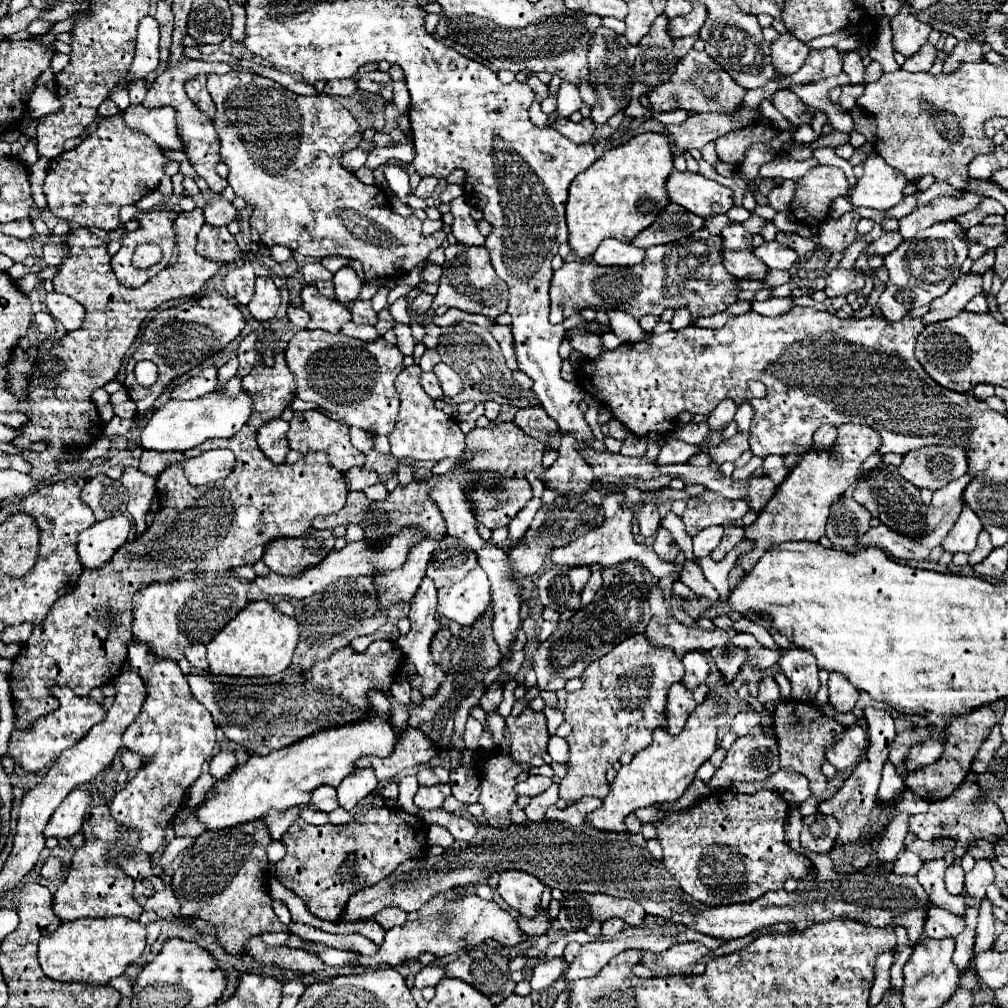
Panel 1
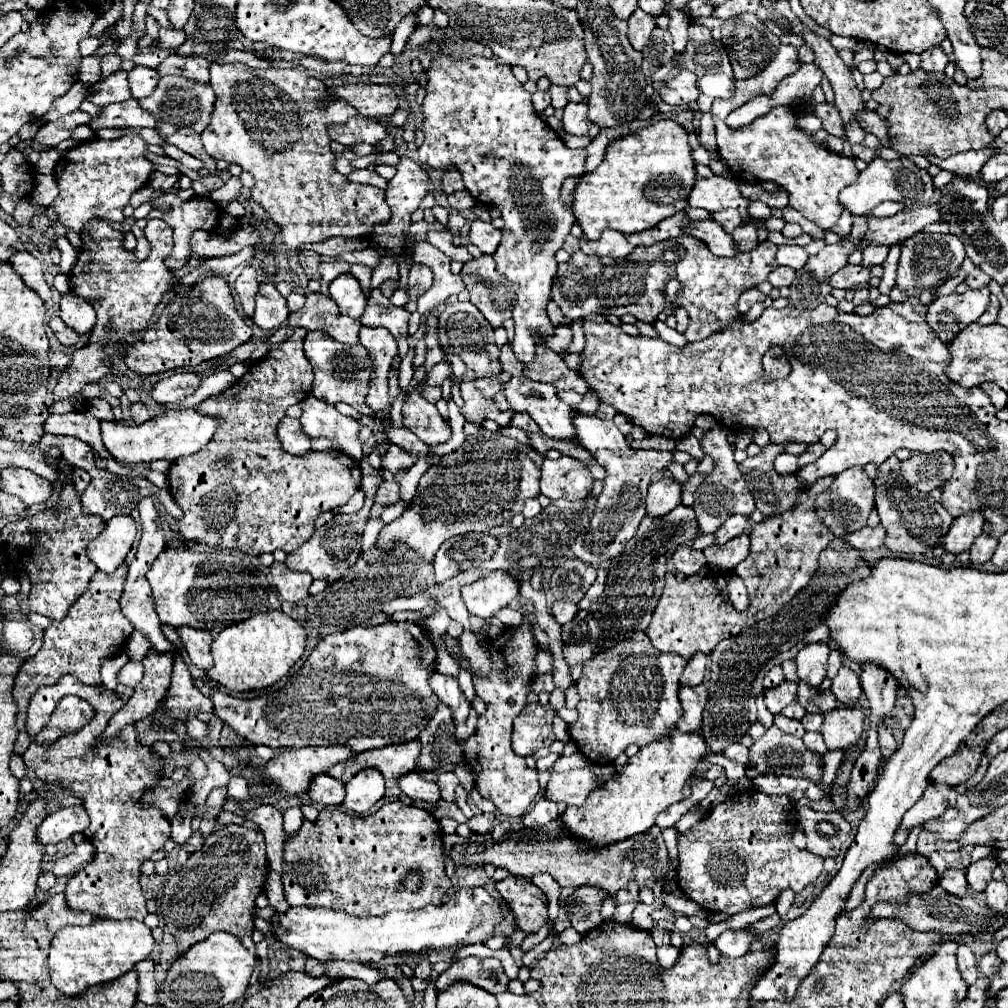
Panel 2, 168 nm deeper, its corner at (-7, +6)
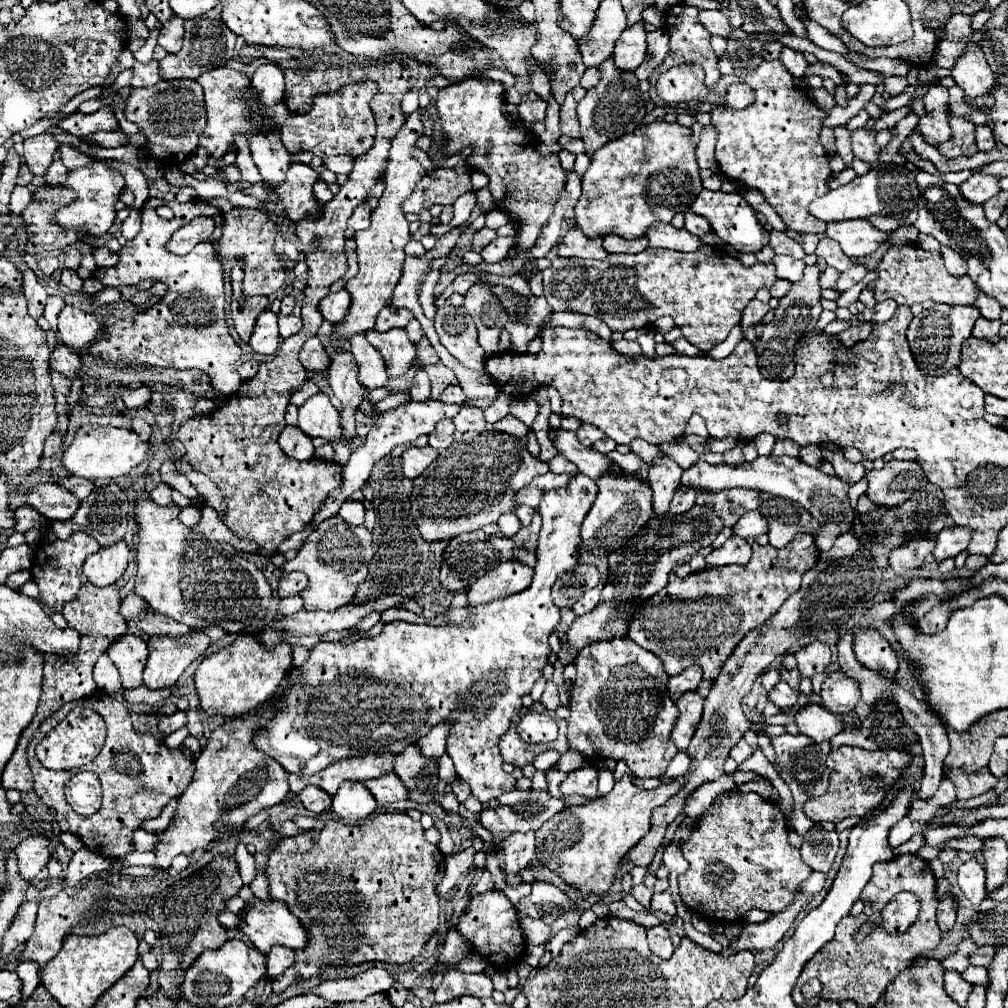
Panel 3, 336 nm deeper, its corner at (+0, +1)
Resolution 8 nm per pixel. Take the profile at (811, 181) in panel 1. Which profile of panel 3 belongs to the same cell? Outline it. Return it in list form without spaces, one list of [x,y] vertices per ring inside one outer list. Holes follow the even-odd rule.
[[[781,60],[763,62],[745,78],[723,76],[707,100],[715,104],[711,110],[711,126],[717,132],[715,160],[719,170],[731,180],[761,190],[789,230],[813,234],[823,232],[827,224],[809,214],[809,204],[831,190],[829,178],[832,170],[819,142],[821,120],[827,112],[815,106],[809,98],[799,98],[793,76]],[[735,82],[745,82],[755,92],[755,102],[745,110],[733,110],[725,106],[725,100],[717,98],[723,96],[727,86]]]

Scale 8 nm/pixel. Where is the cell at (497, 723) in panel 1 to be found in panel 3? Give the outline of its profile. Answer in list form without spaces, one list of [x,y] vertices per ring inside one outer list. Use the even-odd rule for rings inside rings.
[[[579,474],[579,476],[573,476],[571,482],[565,486],[565,488],[559,488],[559,490],[553,490],[553,492],[547,492],[539,504],[539,512],[541,512],[541,518],[543,518],[543,526],[541,526],[541,532],[539,532],[539,546],[537,546],[537,566],[535,566],[535,580],[531,582],[529,588],[525,588],[523,592],[519,592],[517,596],[509,596],[505,600],[495,600],[493,604],[485,604],[485,608],[471,608],[471,618],[463,624],[447,624],[447,626],[431,626],[431,624],[409,624],[409,622],[391,622],[391,624],[385,624],[385,628],[381,630],[381,634],[373,636],[373,638],[363,638],[363,640],[357,640],[357,642],[351,642],[351,644],[343,644],[343,642],[323,642],[323,644],[317,644],[313,650],[311,650],[311,656],[307,658],[307,662],[299,668],[293,668],[293,672],[289,674],[289,684],[287,684],[287,690],[277,706],[277,714],[261,728],[255,732],[253,736],[253,746],[261,752],[265,752],[267,756],[271,756],[273,760],[277,760],[285,770],[289,772],[295,772],[299,776],[307,774],[307,776],[313,776],[317,772],[321,772],[323,768],[327,768],[329,764],[333,764],[335,760],[345,760],[345,758],[351,758],[351,756],[365,756],[367,752],[369,754],[383,754],[383,752],[393,752],[393,754],[399,754],[403,752],[409,744],[415,744],[423,734],[427,734],[435,724],[443,722],[443,720],[453,720],[453,730],[447,738],[447,752],[449,756],[453,758],[455,762],[455,768],[457,768],[457,774],[461,780],[465,780],[473,792],[475,798],[479,798],[481,802],[489,802],[493,798],[499,798],[501,794],[505,792],[511,792],[515,790],[515,776],[513,774],[505,774],[503,770],[503,758],[501,758],[501,752],[499,752],[499,738],[509,730],[509,724],[511,724],[511,718],[519,714],[523,702],[521,698],[525,694],[531,692],[533,684],[541,678],[541,672],[543,672],[543,666],[547,664],[547,656],[551,652],[549,648],[549,634],[553,632],[553,628],[559,624],[559,608],[553,604],[551,600],[551,586],[555,584],[557,580],[557,574],[559,572],[565,572],[569,568],[575,568],[577,566],[577,554],[579,554],[579,546],[581,546],[581,536],[579,536],[579,528],[593,504],[597,496],[597,484],[595,480]],[[457,698],[463,700],[463,706],[465,706],[465,712],[459,714],[455,712],[455,702]]]

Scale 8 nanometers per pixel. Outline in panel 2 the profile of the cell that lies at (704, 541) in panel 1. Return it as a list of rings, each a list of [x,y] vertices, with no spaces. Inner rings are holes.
[[[732,515],[732,517],[728,517],[728,521],[716,531],[718,543],[726,543],[726,541],[738,537],[740,533],[744,533],[746,523],[748,523],[748,515]]]

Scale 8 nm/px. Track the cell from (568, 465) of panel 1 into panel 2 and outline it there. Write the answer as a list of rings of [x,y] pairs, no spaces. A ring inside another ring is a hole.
[[[572,457],[545,458],[541,466],[540,495],[550,499],[584,499],[594,479],[584,463]]]

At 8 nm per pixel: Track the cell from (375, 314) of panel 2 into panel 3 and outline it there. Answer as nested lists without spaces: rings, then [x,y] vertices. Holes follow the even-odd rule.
[[[371,328],[365,332],[365,338],[379,350],[387,364],[389,378],[401,376],[415,358],[415,346],[409,342],[403,328],[389,328],[387,332],[379,332]]]

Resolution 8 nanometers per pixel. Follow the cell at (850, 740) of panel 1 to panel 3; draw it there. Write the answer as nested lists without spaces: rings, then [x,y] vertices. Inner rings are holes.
[[[807,704],[795,712],[795,722],[801,734],[813,738],[815,742],[831,740],[835,734],[845,730],[841,716],[825,710],[821,704]]]

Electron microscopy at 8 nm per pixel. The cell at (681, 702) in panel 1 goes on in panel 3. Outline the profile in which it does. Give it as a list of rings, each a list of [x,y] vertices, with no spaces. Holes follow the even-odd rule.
[[[685,692],[685,696],[681,696],[677,700],[677,708],[679,708],[679,718],[671,732],[671,740],[675,742],[675,746],[679,750],[687,750],[689,740],[699,724],[701,712],[703,712],[703,698],[697,692]]]

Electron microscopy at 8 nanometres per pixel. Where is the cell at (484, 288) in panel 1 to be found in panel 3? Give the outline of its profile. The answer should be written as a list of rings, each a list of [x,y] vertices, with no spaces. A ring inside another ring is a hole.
[[[479,282],[465,294],[465,308],[479,330],[479,344],[489,356],[493,356],[497,352],[499,334],[507,324],[507,312],[501,300],[487,284]]]

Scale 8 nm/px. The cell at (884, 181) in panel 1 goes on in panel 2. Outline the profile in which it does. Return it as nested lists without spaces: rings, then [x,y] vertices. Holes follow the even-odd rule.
[[[876,157],[864,171],[860,171],[860,179],[856,179],[856,183],[852,183],[850,187],[844,187],[844,191],[840,191],[840,203],[852,215],[868,215],[882,201],[896,201],[906,207],[928,205],[930,197],[934,193],[934,183],[924,181],[924,177],[928,177],[928,173],[918,169],[906,157],[894,159],[894,161]]]

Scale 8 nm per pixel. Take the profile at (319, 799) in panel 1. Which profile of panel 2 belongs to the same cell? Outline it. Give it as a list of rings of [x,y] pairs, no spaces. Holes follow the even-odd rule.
[[[314,775],[308,787],[308,797],[318,807],[340,807],[344,801],[344,783],[330,775]]]

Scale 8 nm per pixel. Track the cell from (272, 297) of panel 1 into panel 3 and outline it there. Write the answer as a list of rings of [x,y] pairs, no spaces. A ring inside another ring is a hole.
[[[265,308],[257,316],[249,346],[253,348],[253,352],[271,356],[271,354],[277,352],[279,344],[281,344],[281,336],[279,336],[279,330],[277,330],[277,314],[271,312],[269,308]]]

